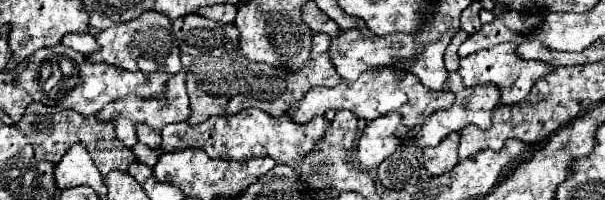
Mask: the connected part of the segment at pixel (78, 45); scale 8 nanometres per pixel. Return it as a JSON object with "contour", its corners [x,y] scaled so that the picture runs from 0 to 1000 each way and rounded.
{"contour":[[[109,165],[109,175],[102,185],[102,225],[116,235],[116,245],[136,265],[136,275],[149,275],[149,265],[155,265],[159,245],[165,245],[165,235],[159,225],[155,175],[149,175],[149,165]]]}

